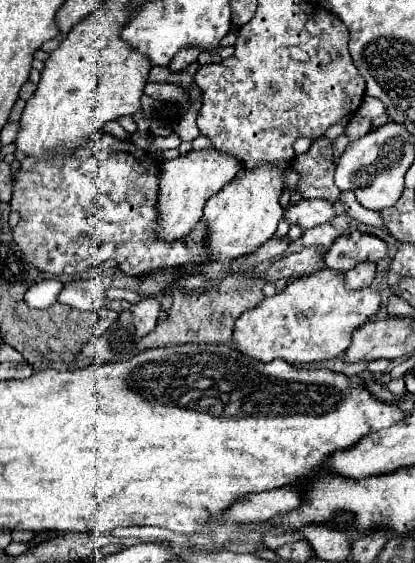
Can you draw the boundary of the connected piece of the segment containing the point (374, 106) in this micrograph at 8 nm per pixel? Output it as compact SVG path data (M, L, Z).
M368 96L364 97L364 101L360 106L360 109L358 109L358 113L361 116L367 116L371 120L382 116L385 112L386 109L384 104L380 100Z

